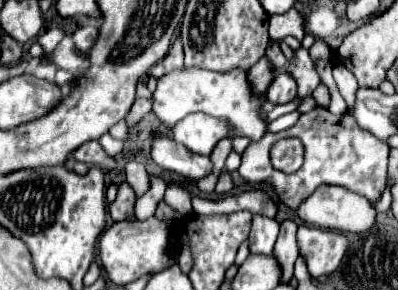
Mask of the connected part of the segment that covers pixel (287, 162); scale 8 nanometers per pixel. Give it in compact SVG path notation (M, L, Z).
M298 139L276 141L270 149L272 165L284 173L294 173L304 161L304 147Z

